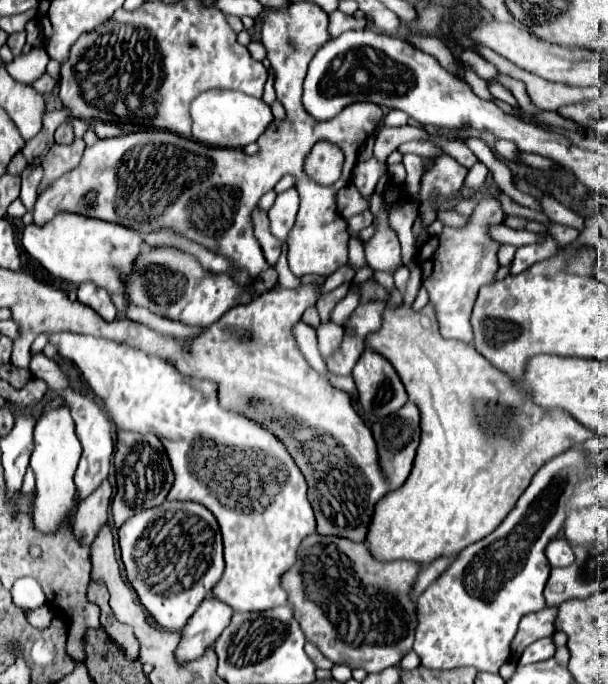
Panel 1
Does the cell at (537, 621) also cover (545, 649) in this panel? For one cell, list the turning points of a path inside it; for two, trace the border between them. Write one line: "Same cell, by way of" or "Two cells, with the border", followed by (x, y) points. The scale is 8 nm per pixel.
Two cells, with the border (517, 663), (519, 657), (532, 642), (536, 642), (540, 638), (552, 637)

